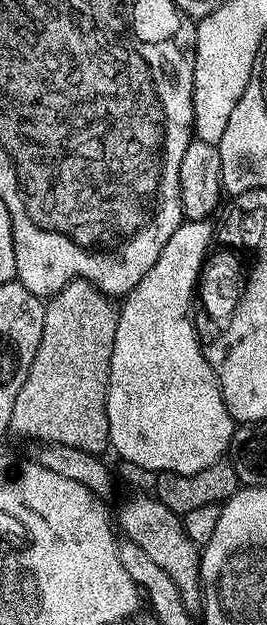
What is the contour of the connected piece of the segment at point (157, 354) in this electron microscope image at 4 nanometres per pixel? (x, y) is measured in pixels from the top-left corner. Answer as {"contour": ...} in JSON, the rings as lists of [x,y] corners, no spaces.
{"contour":[[[186,220],[176,234],[168,238],[152,270],[148,270],[138,285],[126,293],[118,308],[116,342],[106,395],[110,448],[118,451],[123,461],[157,473],[196,474],[223,459],[227,455],[230,439],[234,437],[236,422],[224,406],[218,373],[215,365],[206,361],[208,356],[198,341],[192,319],[192,301],[196,296],[198,276],[202,273],[202,261],[211,247],[213,234],[213,223]]]}

